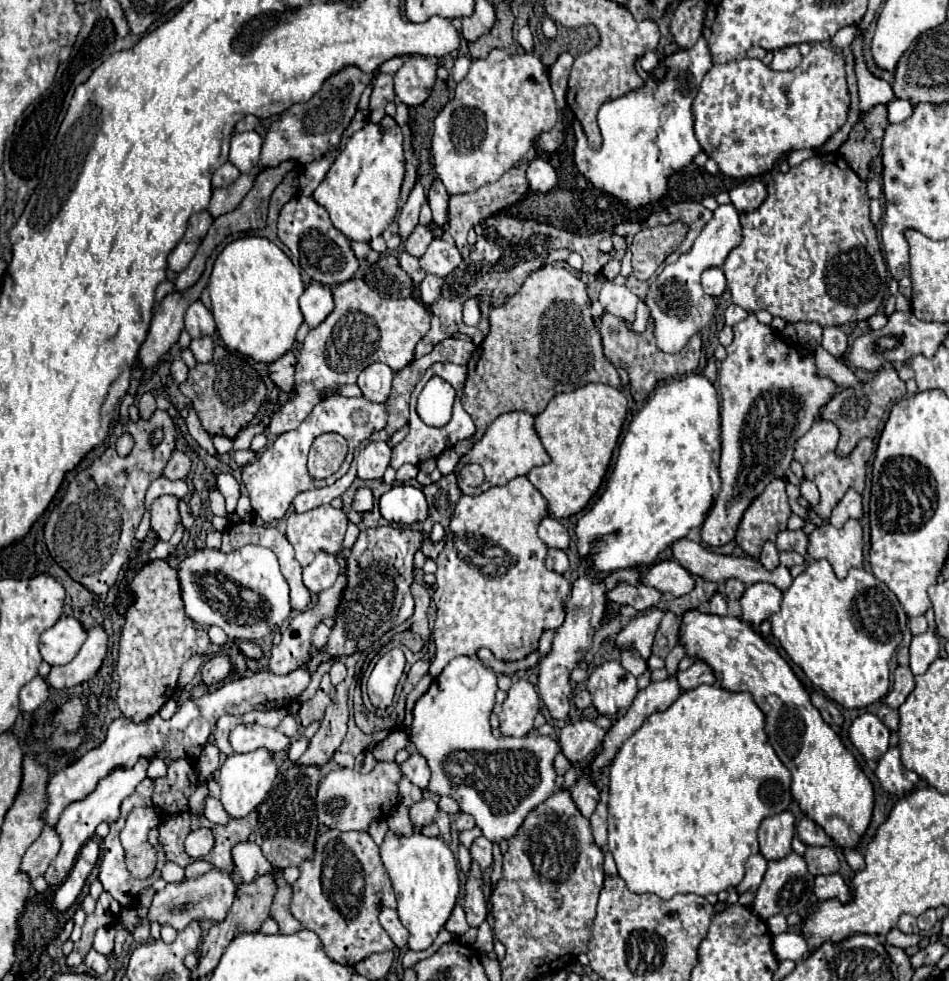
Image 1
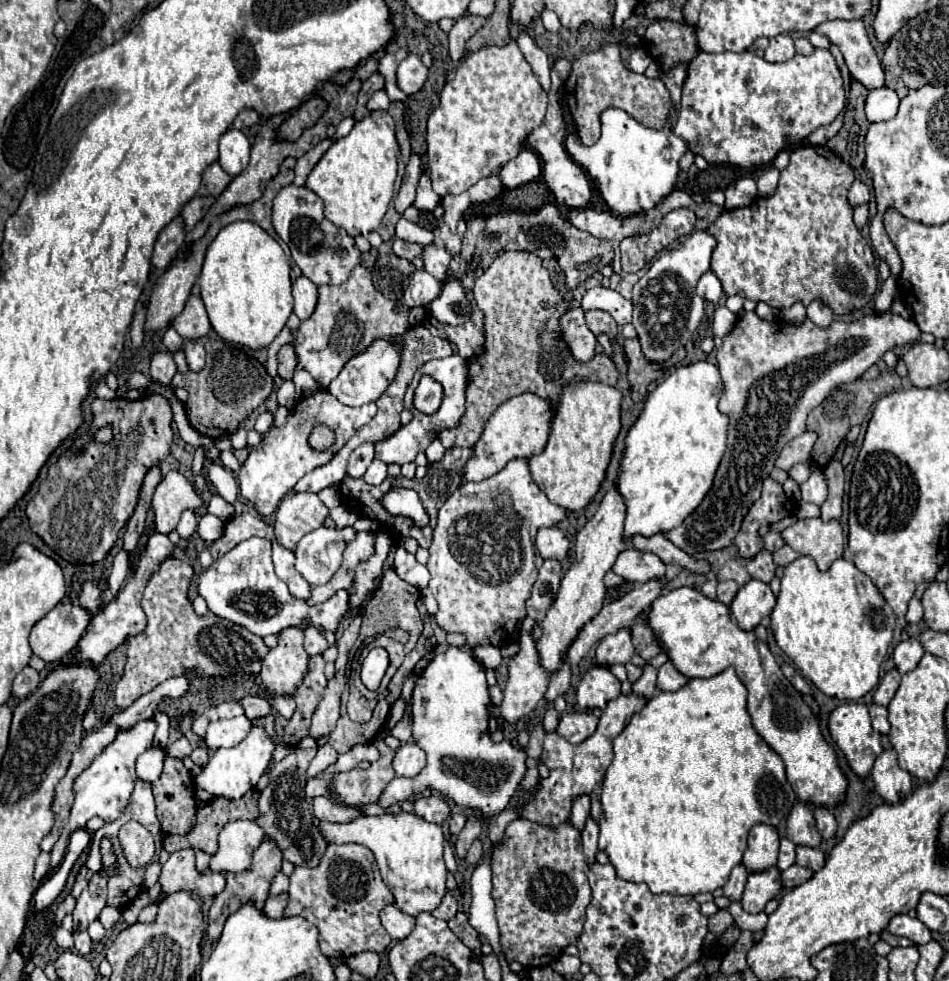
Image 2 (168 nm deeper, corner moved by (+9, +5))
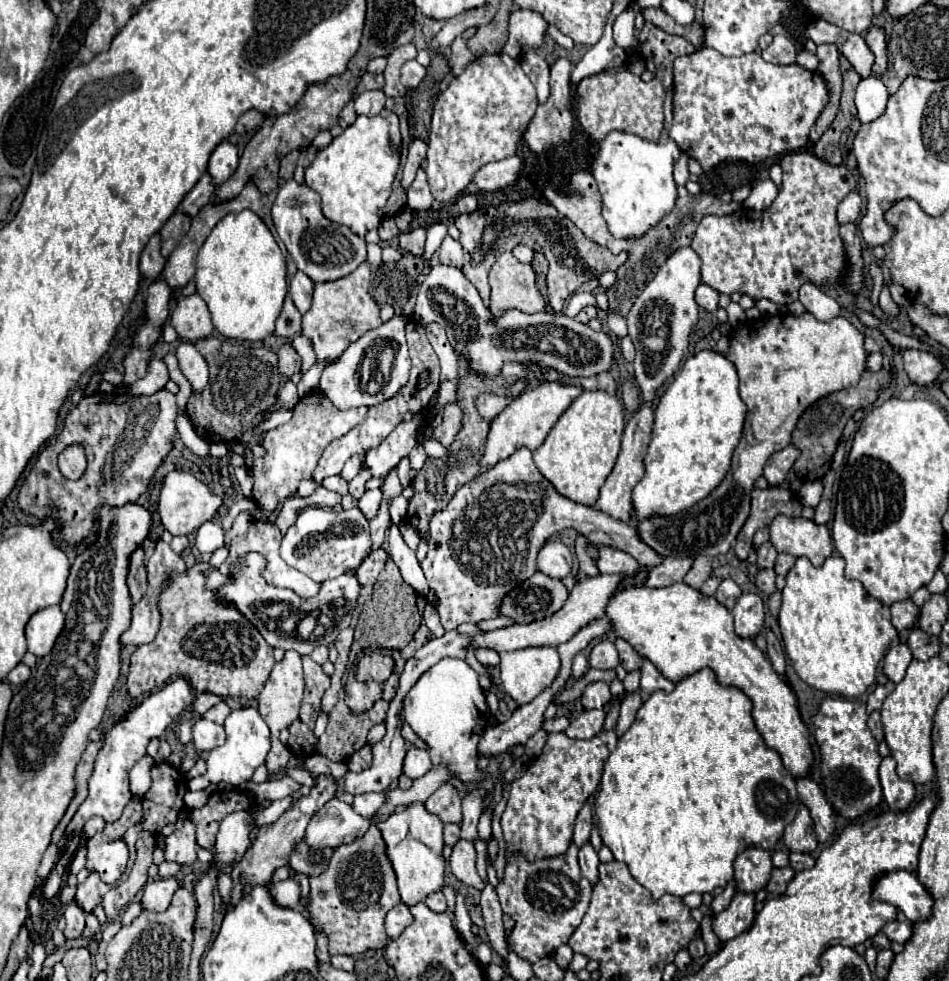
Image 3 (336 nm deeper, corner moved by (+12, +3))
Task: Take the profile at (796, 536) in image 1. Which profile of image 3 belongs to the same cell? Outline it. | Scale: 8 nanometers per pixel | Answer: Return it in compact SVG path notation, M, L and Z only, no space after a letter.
M770 542L762 544L762 546L758 548L758 560L756 560L758 570L762 570L762 568L772 568L774 562L776 562L776 556L778 556L778 552L776 552L776 548L774 548Z

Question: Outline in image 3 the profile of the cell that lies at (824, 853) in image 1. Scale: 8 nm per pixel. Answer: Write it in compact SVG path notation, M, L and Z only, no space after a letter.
M790 852L790 868L796 872L808 870L814 866L814 858L810 854L798 854L798 852Z

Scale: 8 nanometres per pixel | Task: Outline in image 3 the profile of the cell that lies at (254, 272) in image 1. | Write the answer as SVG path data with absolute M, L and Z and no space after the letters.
M242 210L238 214L226 214L202 244L196 260L196 290L206 300L214 328L226 338L238 338L248 342L260 342L274 332L276 318L282 310L284 296L288 294L286 284L286 262L282 250L278 248L272 232L266 228L262 218L252 210Z

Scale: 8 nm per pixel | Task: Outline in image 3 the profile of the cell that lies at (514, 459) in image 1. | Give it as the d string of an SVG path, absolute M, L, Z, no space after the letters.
M542 382L542 384L534 386L534 388L528 388L518 398L514 398L512 404L508 404L490 424L486 450L484 450L484 456L480 460L482 468L494 466L496 462L508 458L514 450L518 450L522 446L526 446L530 450L536 450L544 442L544 438L548 436L548 432L552 430L556 420L562 416L562 412L580 394L582 394L580 386L566 386L564 382Z

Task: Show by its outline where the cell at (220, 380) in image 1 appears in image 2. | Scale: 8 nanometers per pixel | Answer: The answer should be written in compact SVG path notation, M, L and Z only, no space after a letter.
M221 338L207 340L205 350L205 368L201 372L177 372L171 386L185 388L189 392L185 412L191 426L203 436L217 440L223 436L231 436L239 428L239 424L271 394L273 378L267 376L265 366L261 366L251 354L247 354L239 346L223 342Z

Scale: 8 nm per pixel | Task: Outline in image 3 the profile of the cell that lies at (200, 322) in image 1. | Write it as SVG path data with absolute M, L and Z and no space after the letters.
M198 294L180 296L174 304L170 320L178 336L184 340L192 340L192 342L210 336L214 330L208 306Z

